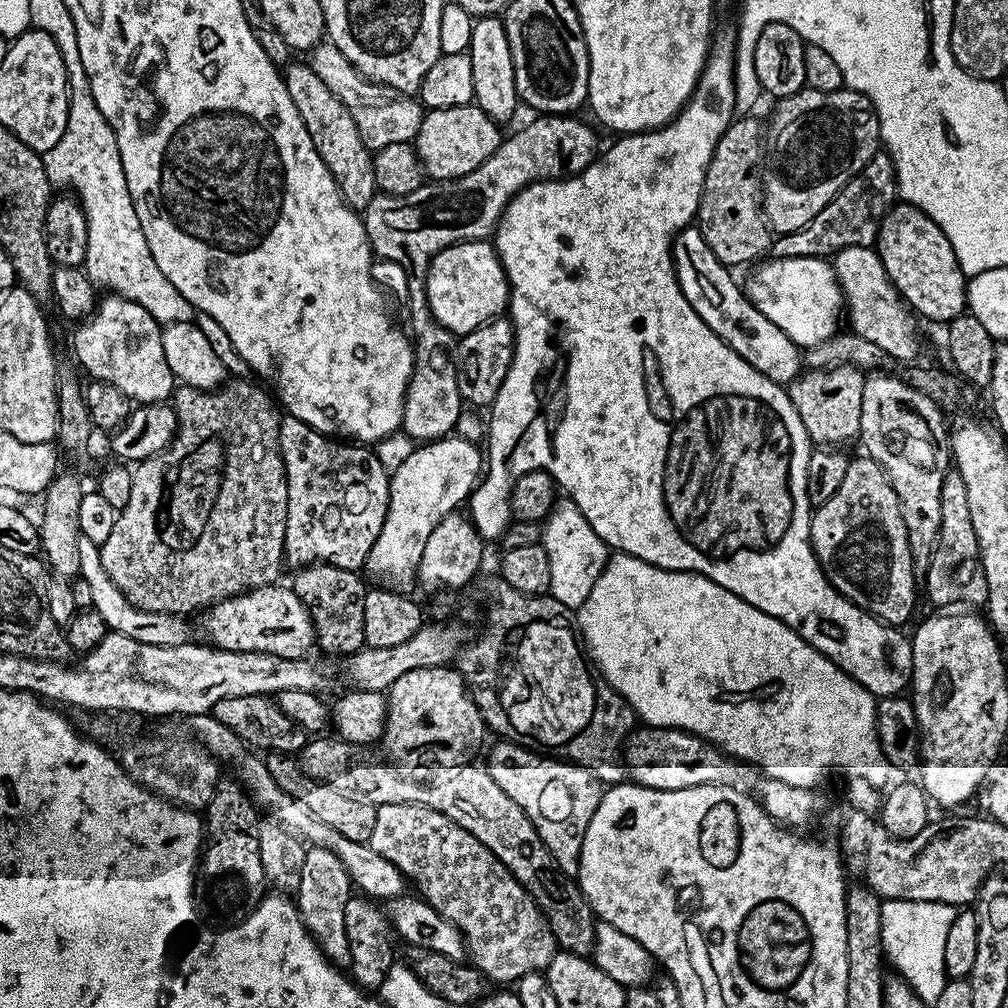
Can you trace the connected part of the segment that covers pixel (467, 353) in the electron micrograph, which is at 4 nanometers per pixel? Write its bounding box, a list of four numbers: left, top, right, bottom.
[456,318,516,409]

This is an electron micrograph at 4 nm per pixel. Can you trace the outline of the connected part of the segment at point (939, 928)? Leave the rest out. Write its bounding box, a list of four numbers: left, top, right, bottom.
[880,900,956,1006]

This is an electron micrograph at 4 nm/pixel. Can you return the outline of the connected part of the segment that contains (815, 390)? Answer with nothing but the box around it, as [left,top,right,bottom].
[786,368,865,446]

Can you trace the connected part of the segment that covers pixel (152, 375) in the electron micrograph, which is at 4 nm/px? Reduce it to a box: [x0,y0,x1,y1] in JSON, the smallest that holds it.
[72,294,174,405]

